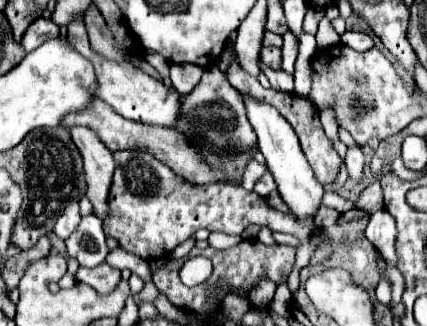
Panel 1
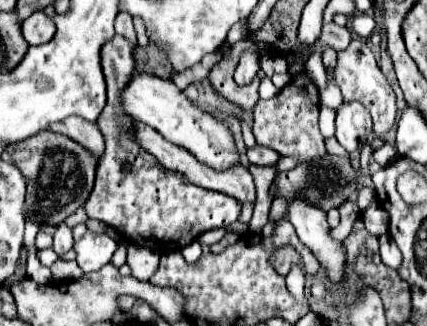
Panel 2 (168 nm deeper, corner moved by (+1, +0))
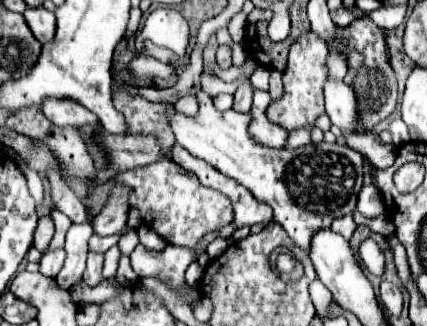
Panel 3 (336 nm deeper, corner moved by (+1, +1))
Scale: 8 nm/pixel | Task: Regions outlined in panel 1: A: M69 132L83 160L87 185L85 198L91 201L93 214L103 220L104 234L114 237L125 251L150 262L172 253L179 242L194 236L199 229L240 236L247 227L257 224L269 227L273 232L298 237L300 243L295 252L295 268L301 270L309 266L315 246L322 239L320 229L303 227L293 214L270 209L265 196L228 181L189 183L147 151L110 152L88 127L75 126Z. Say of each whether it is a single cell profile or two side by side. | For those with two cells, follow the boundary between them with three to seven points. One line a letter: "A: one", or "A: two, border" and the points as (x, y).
A: two, border (113, 152), (115, 168), (107, 198), (107, 216), (104, 220)

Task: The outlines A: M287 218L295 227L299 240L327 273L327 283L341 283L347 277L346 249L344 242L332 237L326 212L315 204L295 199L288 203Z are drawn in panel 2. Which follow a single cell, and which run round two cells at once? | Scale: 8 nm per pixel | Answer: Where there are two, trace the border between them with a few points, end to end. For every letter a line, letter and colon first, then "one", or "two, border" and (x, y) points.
A: one

